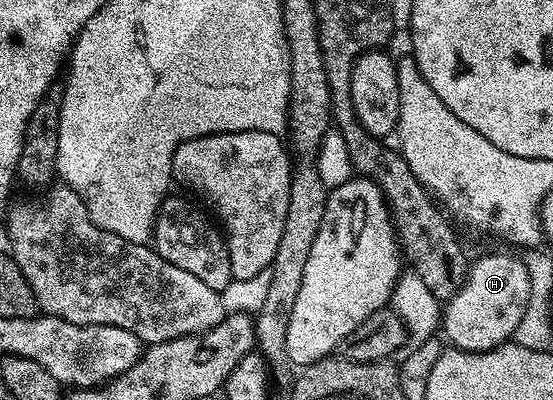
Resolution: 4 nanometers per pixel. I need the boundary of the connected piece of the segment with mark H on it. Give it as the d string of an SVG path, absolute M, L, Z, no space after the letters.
M494 252L475 259L470 266L466 285L445 305L440 321L449 343L465 352L487 352L499 348L513 337L528 309L532 282L522 258Z

